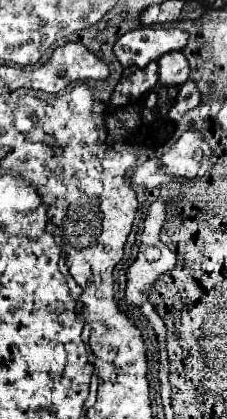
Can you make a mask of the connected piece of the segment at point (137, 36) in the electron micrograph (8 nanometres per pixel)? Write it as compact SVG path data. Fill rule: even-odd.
M143 27L137 31L129 31L121 39L117 39L115 55L119 57L123 67L137 65L139 69L145 69L151 61L157 61L161 55L185 49L187 39L189 33L181 29Z

